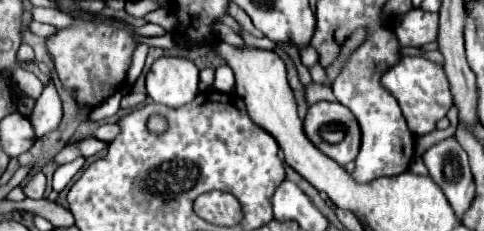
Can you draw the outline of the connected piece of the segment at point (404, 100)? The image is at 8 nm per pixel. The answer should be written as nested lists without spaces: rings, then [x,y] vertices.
[[[424,56],[400,58],[392,68],[386,70],[386,74],[382,74],[382,86],[398,100],[410,132],[418,136],[436,130],[436,122],[442,120],[448,114],[448,110],[454,106],[444,66]]]

